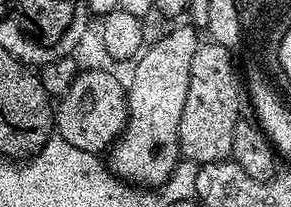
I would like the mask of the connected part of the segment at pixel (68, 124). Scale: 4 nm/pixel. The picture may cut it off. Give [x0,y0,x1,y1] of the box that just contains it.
[56,68,126,154]

